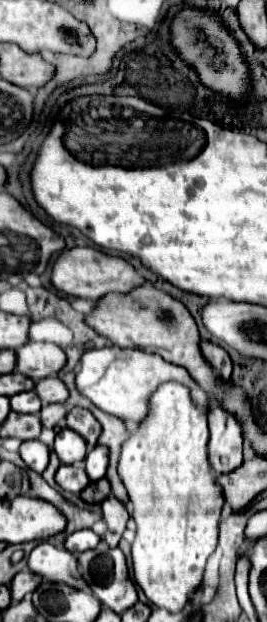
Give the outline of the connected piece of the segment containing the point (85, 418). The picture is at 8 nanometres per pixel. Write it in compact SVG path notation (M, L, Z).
M73 407L67 415L67 425L77 431L89 445L97 445L97 439L101 435L101 425L99 421L93 417L93 413L89 409L83 407Z

